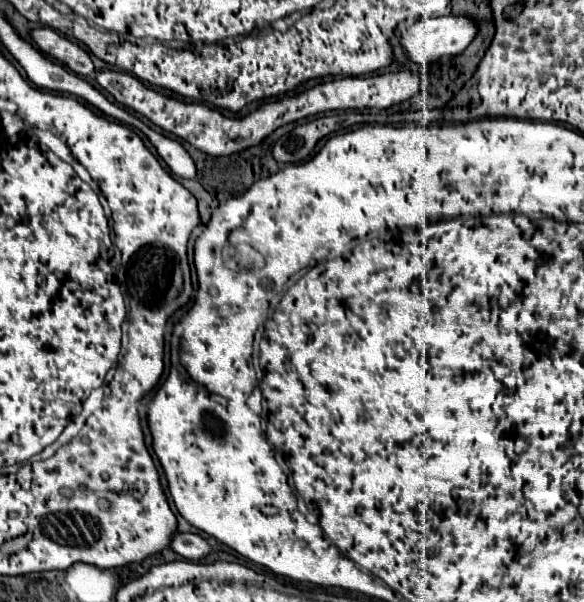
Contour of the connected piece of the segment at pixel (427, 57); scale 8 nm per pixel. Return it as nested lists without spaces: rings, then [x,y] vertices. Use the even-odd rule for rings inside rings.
[[[449,14],[449,16],[429,18],[429,20],[417,20],[413,26],[405,30],[405,34],[401,36],[401,42],[407,48],[407,56],[411,60],[415,60],[421,66],[431,66],[441,56],[461,54],[471,44],[471,40],[477,36],[477,32],[479,32],[479,24],[473,16]]]

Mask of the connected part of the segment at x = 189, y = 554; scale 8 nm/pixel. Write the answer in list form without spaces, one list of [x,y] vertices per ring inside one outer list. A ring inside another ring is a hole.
[[[175,534],[171,550],[187,560],[201,560],[211,552],[211,544],[199,534]]]

